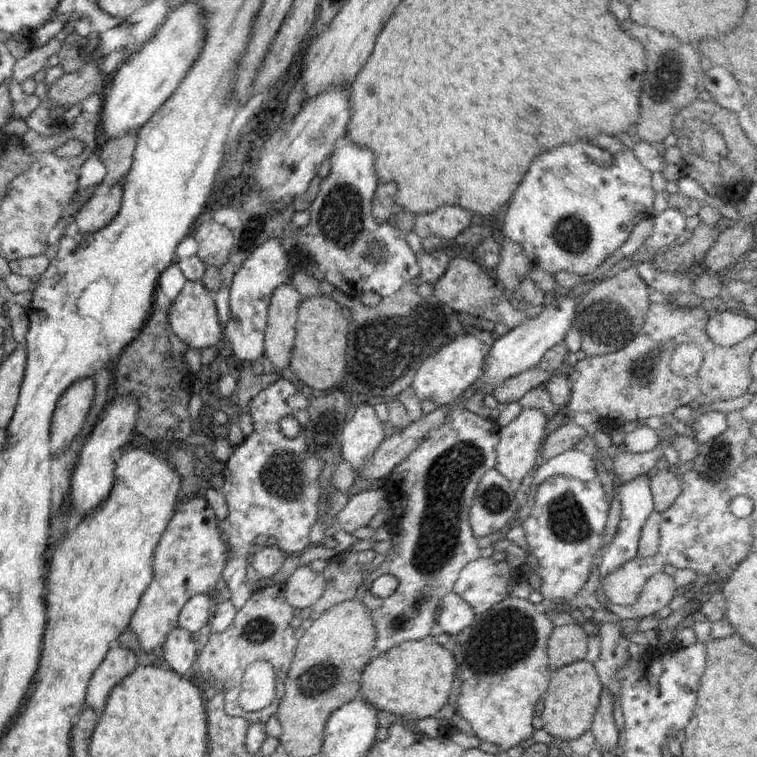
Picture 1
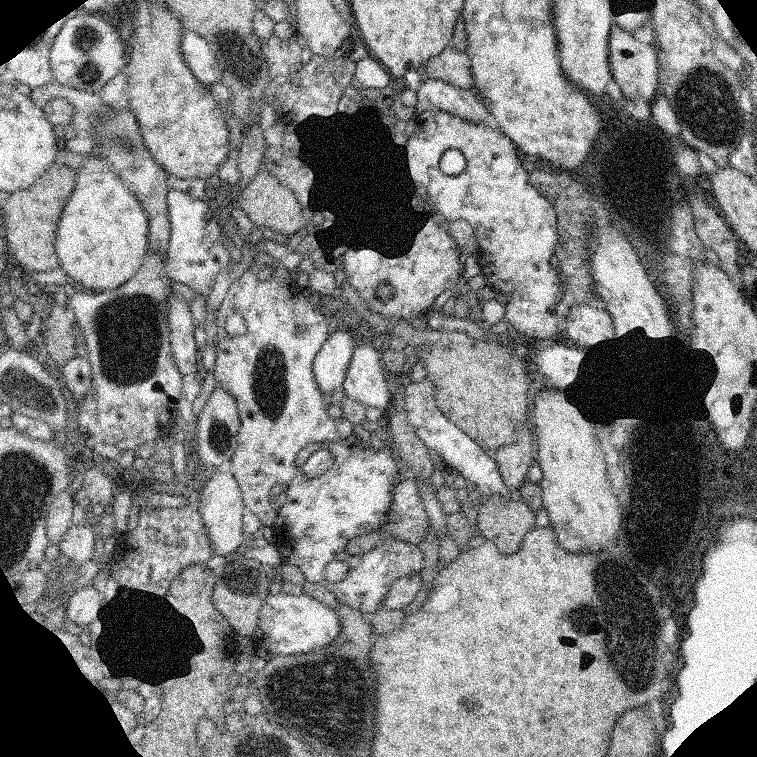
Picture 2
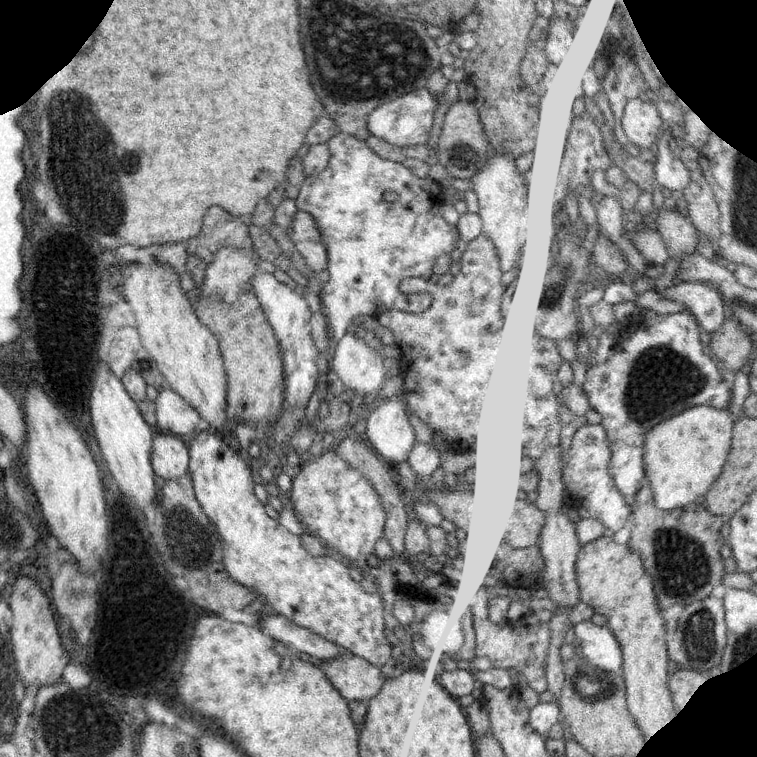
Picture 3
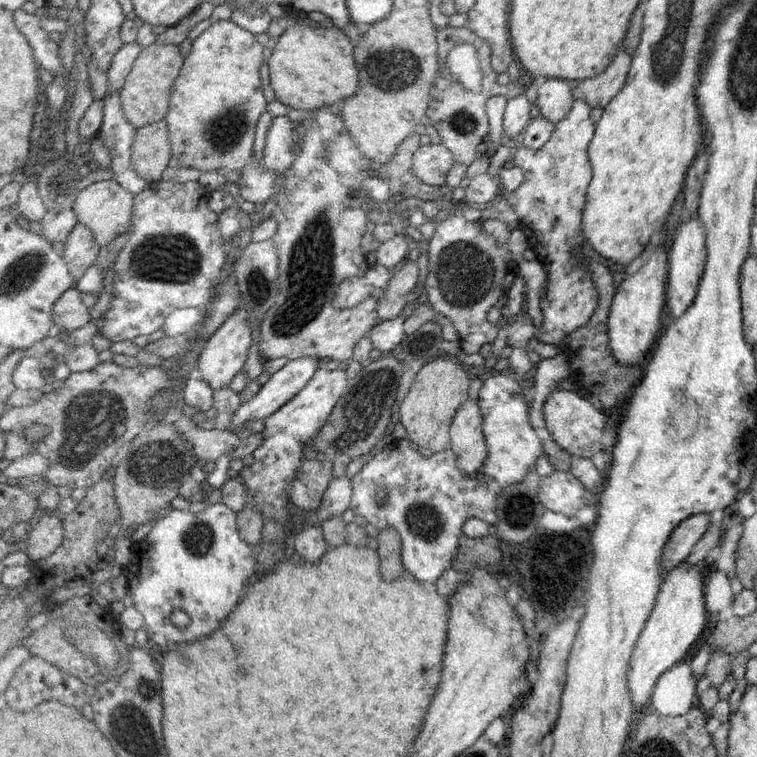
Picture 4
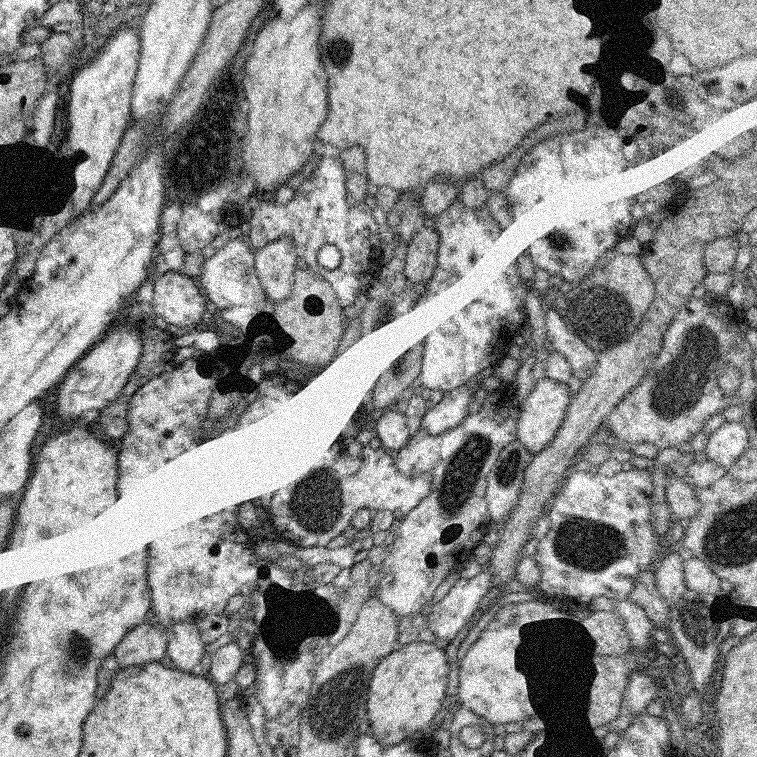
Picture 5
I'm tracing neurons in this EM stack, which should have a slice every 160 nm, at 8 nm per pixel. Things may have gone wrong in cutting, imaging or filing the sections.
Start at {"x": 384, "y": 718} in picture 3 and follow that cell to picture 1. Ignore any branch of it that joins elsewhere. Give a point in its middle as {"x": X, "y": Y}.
{"x": 153, "y": 738}

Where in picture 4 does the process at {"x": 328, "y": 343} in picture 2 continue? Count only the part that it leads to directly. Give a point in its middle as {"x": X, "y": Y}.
{"x": 288, "y": 381}

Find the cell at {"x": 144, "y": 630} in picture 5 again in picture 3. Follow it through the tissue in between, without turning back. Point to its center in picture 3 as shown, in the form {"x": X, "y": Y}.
{"x": 356, "y": 678}

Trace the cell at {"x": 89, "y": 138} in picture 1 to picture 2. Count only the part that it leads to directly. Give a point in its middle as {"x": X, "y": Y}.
{"x": 745, "y": 206}

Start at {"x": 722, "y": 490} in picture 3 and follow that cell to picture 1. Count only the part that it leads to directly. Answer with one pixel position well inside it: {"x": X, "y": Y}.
{"x": 571, "y": 705}

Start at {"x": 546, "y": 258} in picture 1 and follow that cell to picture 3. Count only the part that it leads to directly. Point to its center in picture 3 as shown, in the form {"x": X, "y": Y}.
{"x": 404, "y": 120}

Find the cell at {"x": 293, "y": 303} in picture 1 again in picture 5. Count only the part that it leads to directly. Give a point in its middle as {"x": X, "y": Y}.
{"x": 277, "y": 266}

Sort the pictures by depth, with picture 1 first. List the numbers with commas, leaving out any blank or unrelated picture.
1, 4, 5, 2, 3

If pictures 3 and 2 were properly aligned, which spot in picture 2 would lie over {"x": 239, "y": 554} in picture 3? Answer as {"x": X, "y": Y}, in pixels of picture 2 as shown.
{"x": 529, "y": 229}

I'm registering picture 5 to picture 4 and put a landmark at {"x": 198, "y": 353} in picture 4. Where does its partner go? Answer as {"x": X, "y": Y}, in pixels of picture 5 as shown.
{"x": 559, "y": 438}

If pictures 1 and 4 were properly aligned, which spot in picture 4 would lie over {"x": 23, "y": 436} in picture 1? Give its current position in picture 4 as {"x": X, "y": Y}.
{"x": 723, "y": 270}

